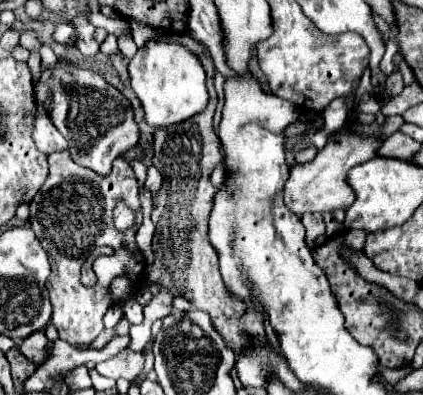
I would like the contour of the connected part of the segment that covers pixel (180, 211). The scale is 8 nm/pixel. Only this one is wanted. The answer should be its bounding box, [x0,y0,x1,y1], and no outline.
[146,34,278,356]

